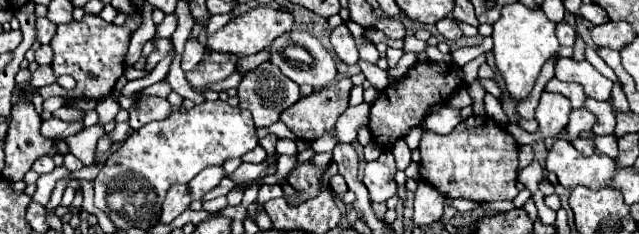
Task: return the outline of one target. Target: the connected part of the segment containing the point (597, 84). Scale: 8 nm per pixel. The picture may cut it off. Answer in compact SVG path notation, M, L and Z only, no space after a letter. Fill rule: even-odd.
M558 58L554 70L556 70L558 80L564 80L564 82L570 80L570 82L582 84L586 96L596 98L596 100L610 100L612 82L608 78L604 78L590 62Z

